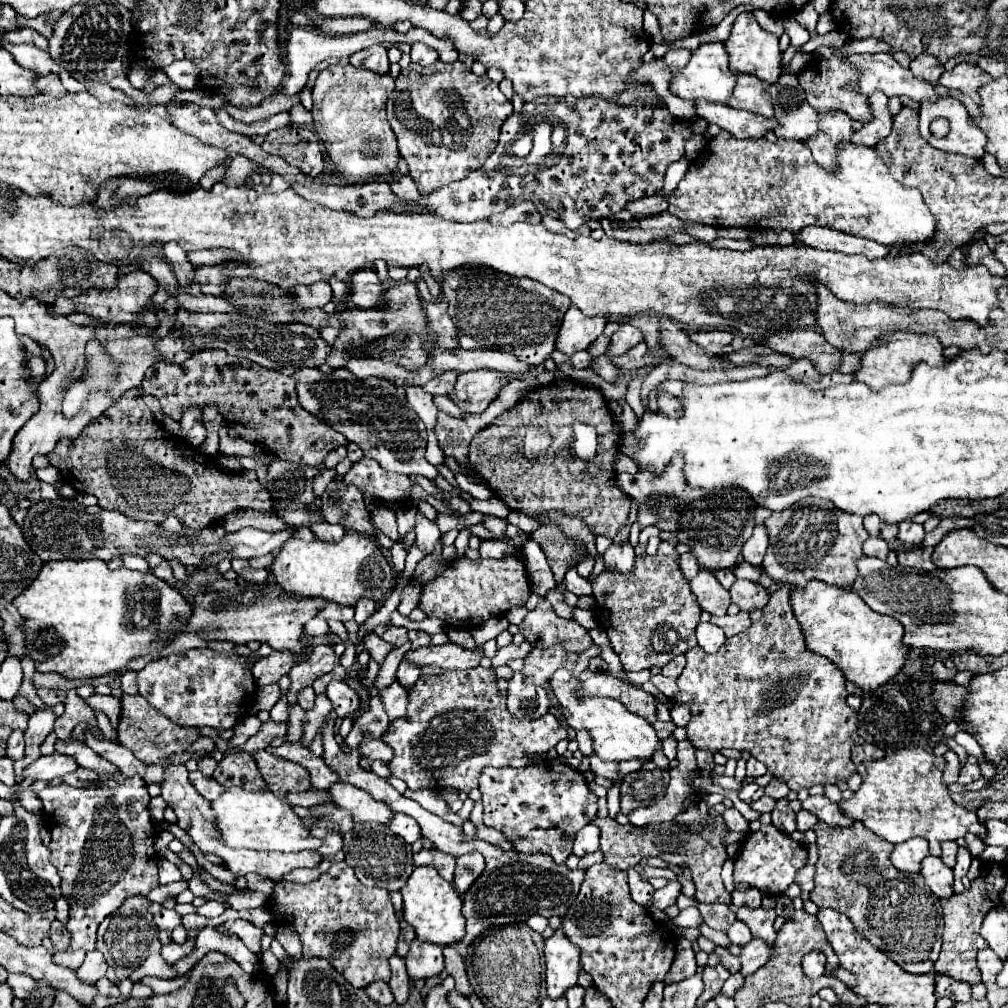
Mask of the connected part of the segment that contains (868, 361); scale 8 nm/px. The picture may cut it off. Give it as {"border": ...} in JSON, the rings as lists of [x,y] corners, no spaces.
{"border":[[[892,333],[888,337],[882,337],[882,345],[872,347],[866,351],[860,359],[860,369],[854,371],[854,379],[866,383],[870,389],[880,389],[884,385],[892,383],[906,383],[910,379],[910,371],[916,363],[926,361],[928,365],[944,365],[944,355],[942,355],[942,345],[936,337],[932,335],[914,335],[914,333]]]}

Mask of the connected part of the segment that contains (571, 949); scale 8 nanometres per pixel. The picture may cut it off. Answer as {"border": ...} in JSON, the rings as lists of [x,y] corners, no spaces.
{"border":[[[558,929],[550,939],[546,939],[544,961],[548,999],[564,997],[564,993],[576,985],[580,973],[580,949],[568,941],[562,929]]]}

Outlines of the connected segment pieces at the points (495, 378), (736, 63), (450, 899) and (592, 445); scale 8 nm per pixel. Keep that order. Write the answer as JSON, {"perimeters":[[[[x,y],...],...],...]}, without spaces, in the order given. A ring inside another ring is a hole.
{"perimeters":[[[[468,371],[460,373],[456,387],[448,397],[464,411],[464,413],[482,413],[494,397],[498,397],[502,385],[500,385],[500,371]]],[[[740,13],[736,17],[732,33],[730,33],[728,41],[724,43],[724,47],[726,47],[728,59],[730,59],[732,73],[748,73],[748,75],[758,77],[764,83],[776,83],[778,81],[780,59],[782,59],[782,53],[778,49],[778,37],[764,31],[752,13]]],[[[416,867],[406,885],[402,887],[404,897],[404,919],[414,927],[420,941],[436,945],[452,945],[464,937],[464,915],[462,899],[458,897],[452,883],[444,881],[432,867]]],[[[574,423],[574,441],[572,449],[580,459],[592,459],[596,455],[596,431],[590,425]]]]}

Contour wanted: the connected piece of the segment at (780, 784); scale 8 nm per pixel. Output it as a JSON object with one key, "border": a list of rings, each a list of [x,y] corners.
{"border":[[[774,777],[774,779],[766,785],[764,793],[766,793],[768,797],[772,797],[772,799],[788,799],[790,789],[788,789],[788,785],[784,785],[784,781],[780,781],[780,779]]]}

